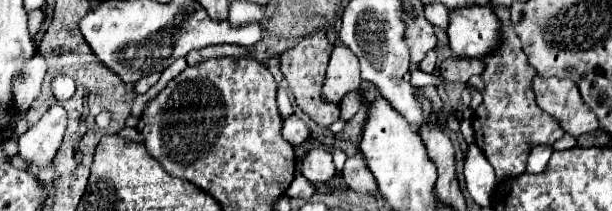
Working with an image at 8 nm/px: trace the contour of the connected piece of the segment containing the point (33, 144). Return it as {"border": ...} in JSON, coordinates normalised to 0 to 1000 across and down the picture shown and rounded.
{"border":[[[98,498],[82,507],[72,555],[29,659],[29,735],[42,763],[42,801],[59,820],[82,782],[108,611],[108,526]]]}

